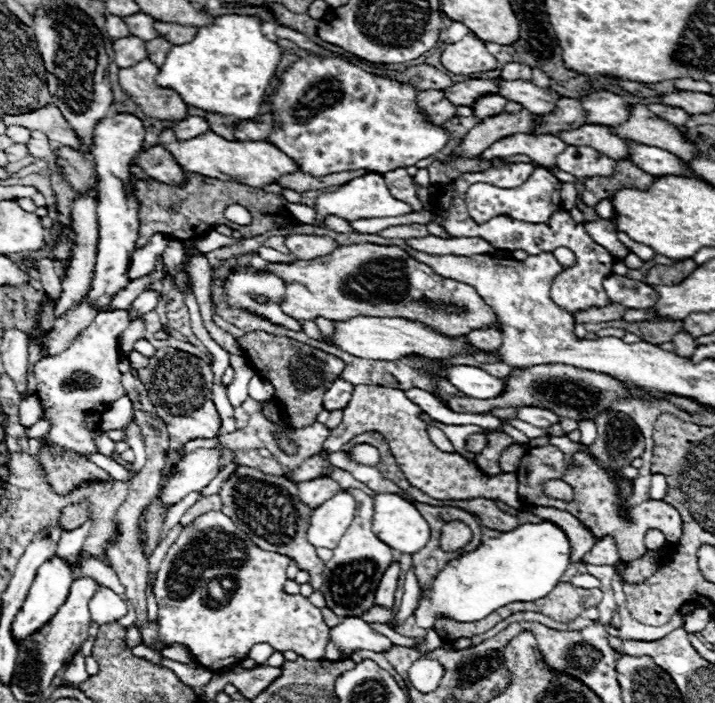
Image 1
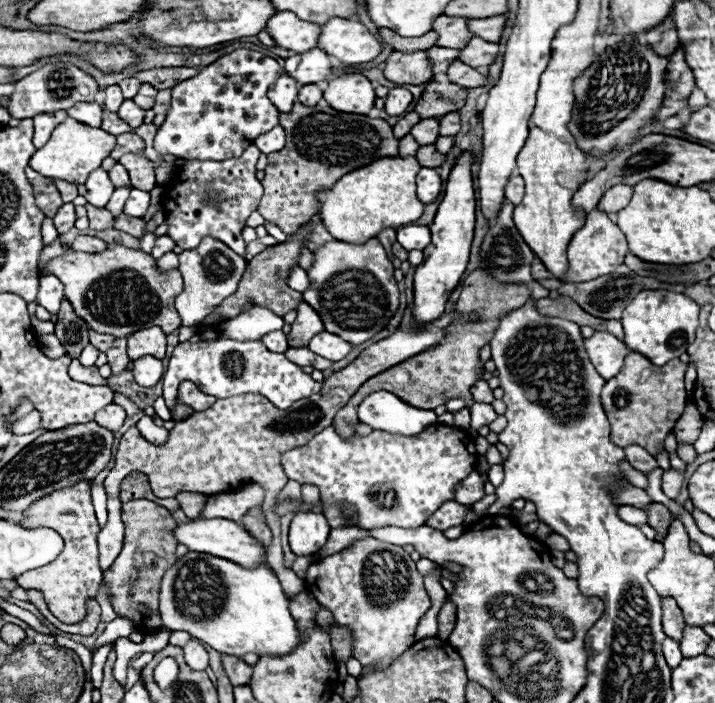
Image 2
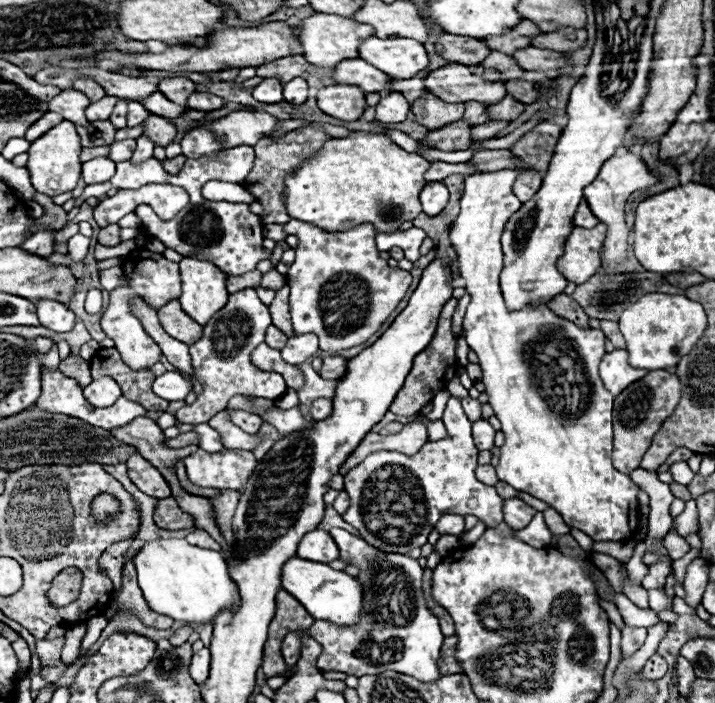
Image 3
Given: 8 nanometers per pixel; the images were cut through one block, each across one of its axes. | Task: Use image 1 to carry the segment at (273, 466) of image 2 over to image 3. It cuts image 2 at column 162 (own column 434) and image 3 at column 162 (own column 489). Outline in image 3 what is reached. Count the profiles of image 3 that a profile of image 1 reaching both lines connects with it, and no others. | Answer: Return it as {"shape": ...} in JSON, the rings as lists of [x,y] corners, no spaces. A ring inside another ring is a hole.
{"shape":[[[140,454],[130,456],[128,464],[128,476],[130,480],[148,496],[154,498],[164,498],[168,496],[168,486],[160,486],[160,472],[148,462],[144,460]]]}

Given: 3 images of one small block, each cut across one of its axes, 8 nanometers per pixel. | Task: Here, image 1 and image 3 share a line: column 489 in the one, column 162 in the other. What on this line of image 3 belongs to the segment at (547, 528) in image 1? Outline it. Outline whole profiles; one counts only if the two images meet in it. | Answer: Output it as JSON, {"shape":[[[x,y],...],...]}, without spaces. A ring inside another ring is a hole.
{"shape":[[[184,538],[146,542],[136,558],[138,582],[148,606],[184,624],[212,622],[222,610],[236,612],[240,608],[238,586],[228,574],[228,562],[222,552],[188,544]]]}

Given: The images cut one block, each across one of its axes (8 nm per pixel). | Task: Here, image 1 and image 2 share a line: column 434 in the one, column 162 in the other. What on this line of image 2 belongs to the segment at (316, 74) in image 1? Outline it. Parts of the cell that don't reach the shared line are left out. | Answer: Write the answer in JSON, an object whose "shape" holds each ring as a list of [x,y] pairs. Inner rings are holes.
{"shape":[[[240,48],[210,66],[198,76],[184,80],[172,88],[172,108],[166,122],[158,128],[154,148],[160,154],[172,154],[184,160],[228,160],[242,156],[260,132],[268,132],[278,124],[278,110],[266,92],[280,78],[280,66],[274,58],[260,52]]]}

